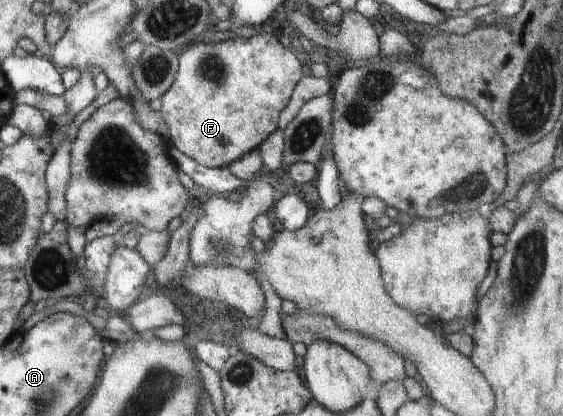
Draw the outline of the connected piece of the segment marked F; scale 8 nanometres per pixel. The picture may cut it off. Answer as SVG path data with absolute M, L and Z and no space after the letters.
M260 30L259 33L254 34L254 36L247 36L246 33L243 33L238 38L230 38L229 40L224 40L214 45L205 44L198 40L194 44L181 50L178 53L178 58L179 66L175 80L172 82L170 89L162 96L162 108L160 108L159 112L168 126L168 141L170 145L176 148L181 154L194 160L197 164L212 169L228 167L232 162L244 157L244 154L258 149L266 141L266 138L278 129L277 121L279 120L279 115L288 105L293 91L296 89L298 82L303 78L304 72L306 71L306 63L299 55L290 49L284 48L279 38L263 30Z

